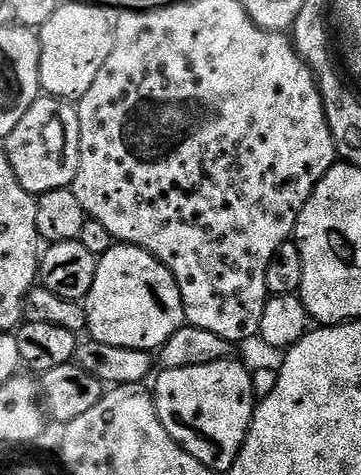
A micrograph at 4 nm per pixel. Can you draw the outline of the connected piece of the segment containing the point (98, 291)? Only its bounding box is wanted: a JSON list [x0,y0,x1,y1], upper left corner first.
[83,244,186,352]

